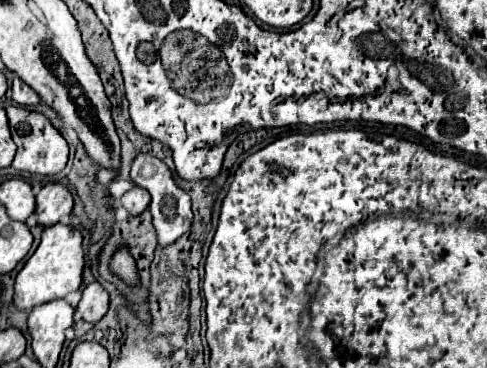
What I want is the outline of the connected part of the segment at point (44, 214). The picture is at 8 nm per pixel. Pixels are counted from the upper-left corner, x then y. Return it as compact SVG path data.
M46 184L36 196L36 220L40 226L50 226L60 222L60 218L70 216L74 206L72 192L62 184Z

